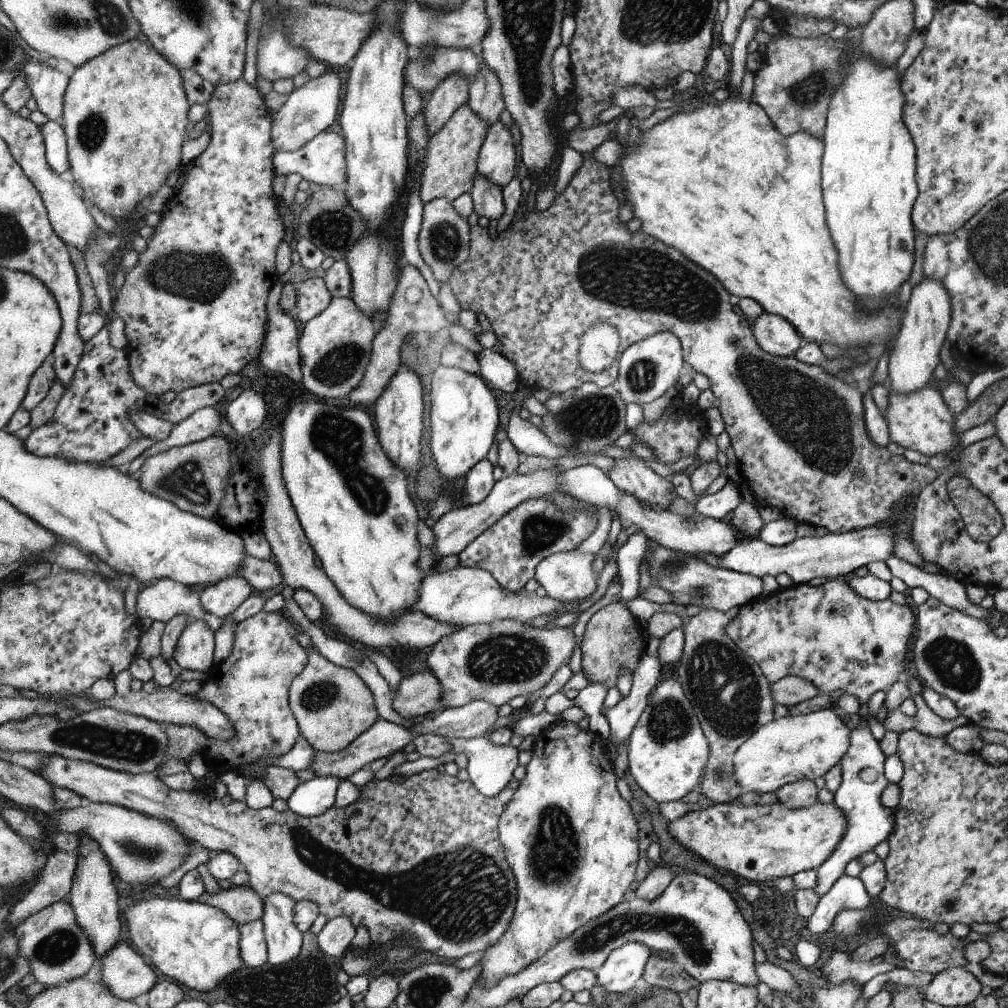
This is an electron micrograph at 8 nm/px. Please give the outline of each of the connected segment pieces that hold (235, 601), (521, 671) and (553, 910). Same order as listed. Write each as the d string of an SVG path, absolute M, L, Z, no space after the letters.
M228 577L200 594L202 606L224 619L233 613L252 593L254 588L244 577Z
M502 619L462 626L459 632L441 638L427 663L443 686L445 708L476 701L502 706L516 696L528 696L546 686L562 664L569 664L574 650L576 636L570 627L541 629L528 621Z
M561 719L548 725L535 736L533 748L531 749L532 758L525 766L525 776L519 782L519 788L515 792L514 798L507 804L506 811L503 812L503 816L499 820L499 836L502 838L506 848L507 861L515 873L517 882L517 903L515 904L515 914L511 920L511 926L507 928L502 939L484 950L484 955L479 960L478 966L482 967L479 980L488 989L495 987L508 975L518 975L520 971L524 971L532 963L542 959L551 948L559 944L560 940L568 939L580 927L584 927L591 921L598 919L599 916L618 907L622 903L626 890L630 888L630 884L636 878L634 872L636 872L636 864L638 864L638 856L640 856L641 851L638 850L638 824L630 805L628 805L628 801L624 800L618 792L614 764L606 756L604 746L604 739L600 735L590 731L590 729L581 730L578 723L566 722Z

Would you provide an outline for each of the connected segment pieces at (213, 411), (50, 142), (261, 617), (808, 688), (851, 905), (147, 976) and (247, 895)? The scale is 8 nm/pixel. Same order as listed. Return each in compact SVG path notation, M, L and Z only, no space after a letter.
M204 407L196 411L188 420L173 427L170 436L162 442L151 444L142 454L130 462L125 468L129 474L137 474L145 462L152 456L160 454L173 447L189 445L205 438L220 433L220 423L224 418L224 411L221 412L215 407Z
M49 120L41 127L45 144L45 157L54 172L66 174L70 163L67 155L65 130L60 121Z
M276 611L272 612L260 612L254 616L244 619L237 626L237 635L234 641L232 654L219 665L216 665L214 669L211 669L210 676L204 682L203 690L194 695L199 699L215 704L218 708L222 709L222 712L234 723L237 730L237 736L228 742L208 740L200 731L195 728L186 725L177 725L174 723L164 724L164 728L169 740L169 746L165 751L165 755L168 758L180 758L189 764L188 757L195 748L200 748L206 764L210 767L210 770L216 768L220 771L236 772L238 775L242 775L245 778L245 783L248 783L253 779L260 779L263 781L263 772L265 768L256 774L251 776L244 776L244 768L260 758L260 756L276 755L281 756L290 752L292 744L296 742L296 738L301 736L301 730L298 730L296 726L296 720L294 720L294 713L290 712L288 706L288 688L292 687L296 678L300 676L304 668L309 663L309 654L307 650L300 645L300 642L296 639L297 626L290 620L289 616L281 611L279 614Z
M786 675L778 682L772 683L771 689L776 702L787 707L821 694L821 691L811 682L794 675Z
M842 875L824 894L819 898L814 914L807 920L806 929L814 935L830 930L840 910L865 909L874 903L862 880L848 875Z
M125 939L99 958L96 972L109 991L123 1001L146 994L161 977L150 961Z
M248 884L232 885L216 893L204 891L194 902L220 909L237 925L258 920L263 913L263 898Z

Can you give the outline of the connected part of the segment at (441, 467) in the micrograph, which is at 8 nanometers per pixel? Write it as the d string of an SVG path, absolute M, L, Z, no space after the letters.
M448 365L437 366L431 388L431 449L437 469L447 480L458 480L483 458L498 430L498 402L480 374Z

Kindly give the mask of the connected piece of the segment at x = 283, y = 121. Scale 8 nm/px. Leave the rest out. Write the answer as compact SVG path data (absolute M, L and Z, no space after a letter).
M325 71L317 78L309 79L303 86L292 92L281 108L275 112L273 140L276 152L294 152L308 144L317 134L330 128L338 116L342 98L342 82L333 71Z

